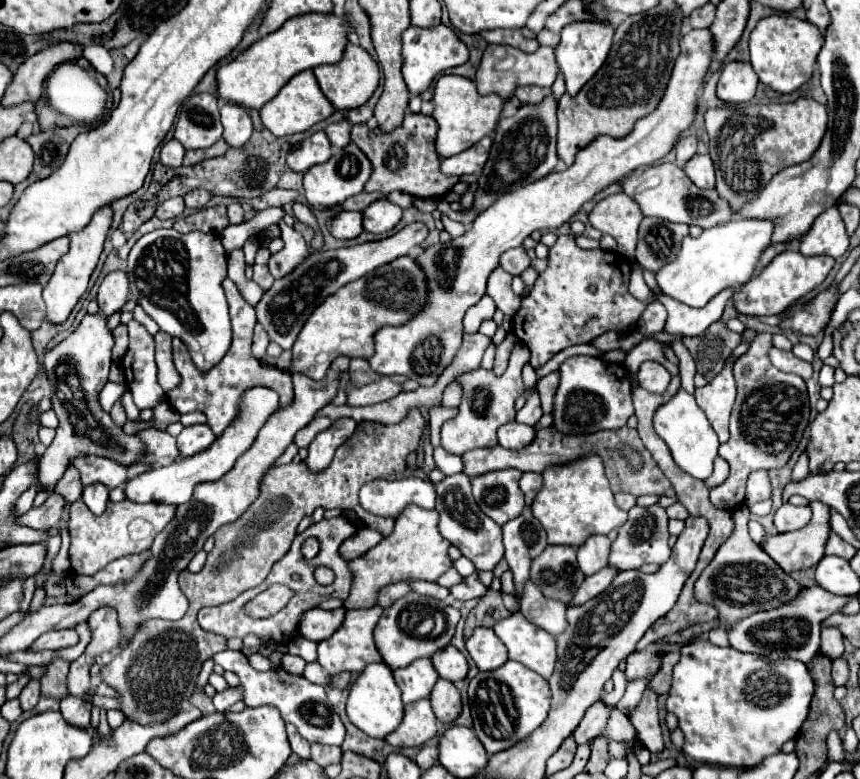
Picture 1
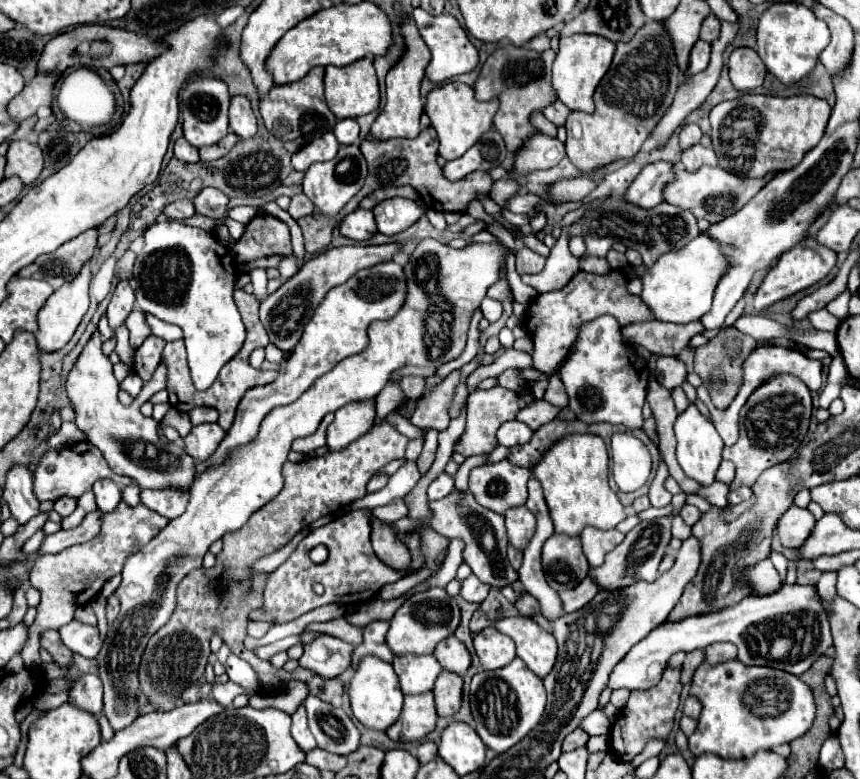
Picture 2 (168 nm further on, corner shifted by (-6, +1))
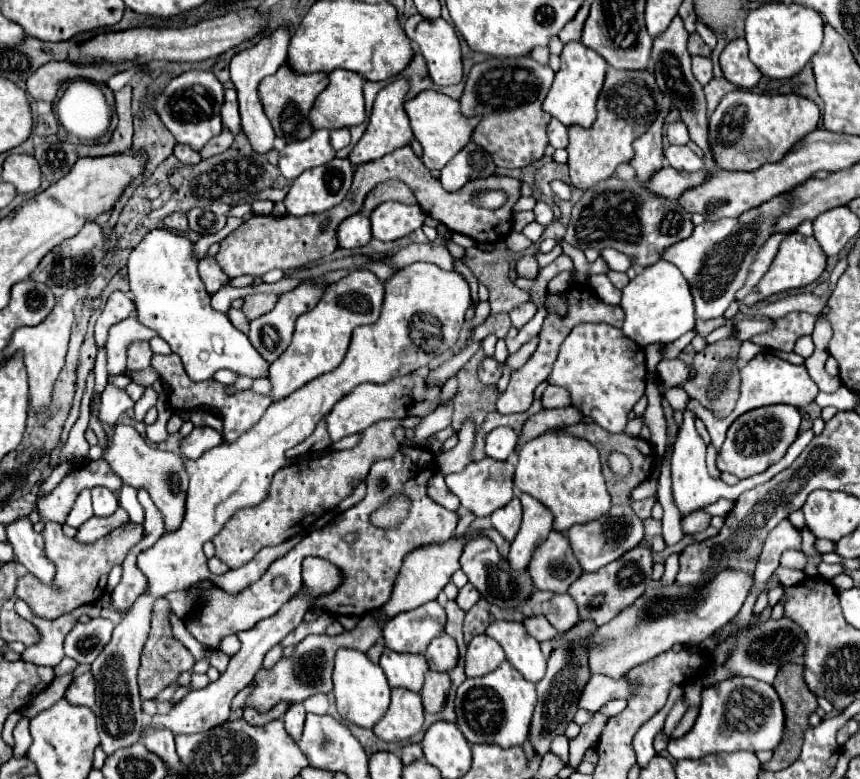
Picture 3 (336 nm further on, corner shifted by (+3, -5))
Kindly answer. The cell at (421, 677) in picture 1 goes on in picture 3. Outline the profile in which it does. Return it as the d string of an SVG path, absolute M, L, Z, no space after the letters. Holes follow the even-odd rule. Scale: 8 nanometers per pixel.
M384 649L384 655L380 657L380 667L384 669L392 689L404 687L408 691L420 691L424 675L428 671L424 655L396 653L390 649Z

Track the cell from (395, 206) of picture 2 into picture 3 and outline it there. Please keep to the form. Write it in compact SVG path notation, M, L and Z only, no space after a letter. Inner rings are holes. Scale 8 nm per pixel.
M388 201L378 205L370 215L372 235L374 239L380 239L380 241L394 241L422 227L424 219L426 215L418 205Z

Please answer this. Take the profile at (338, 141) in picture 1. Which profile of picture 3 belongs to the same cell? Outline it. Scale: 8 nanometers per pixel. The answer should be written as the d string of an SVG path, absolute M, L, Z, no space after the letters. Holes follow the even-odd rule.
M334 129L330 131L330 143L336 151L340 151L342 147L346 147L350 143L350 131L348 129Z

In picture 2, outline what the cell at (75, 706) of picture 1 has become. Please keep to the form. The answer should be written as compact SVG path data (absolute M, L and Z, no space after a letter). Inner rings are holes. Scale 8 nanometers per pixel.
M95 673L81 675L71 689L69 703L97 715L103 709L103 685Z

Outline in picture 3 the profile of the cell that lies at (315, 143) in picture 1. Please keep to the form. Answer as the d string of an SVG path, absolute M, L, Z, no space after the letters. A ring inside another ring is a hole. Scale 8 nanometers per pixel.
M326 129L314 131L308 139L286 145L280 151L280 173L292 181L302 171L324 165L336 157L336 151L330 145Z

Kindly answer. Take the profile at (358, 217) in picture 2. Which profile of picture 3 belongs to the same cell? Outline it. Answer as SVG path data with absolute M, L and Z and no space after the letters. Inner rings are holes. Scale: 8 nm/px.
M362 213L346 217L338 227L338 245L344 249L356 249L372 239L370 219Z

